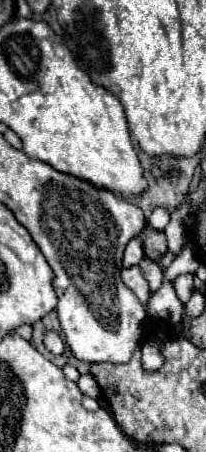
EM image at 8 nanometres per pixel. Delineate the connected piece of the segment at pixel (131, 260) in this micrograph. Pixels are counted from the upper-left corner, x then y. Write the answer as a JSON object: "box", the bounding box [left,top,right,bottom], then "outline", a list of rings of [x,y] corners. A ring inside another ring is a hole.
{"box":[122,238,144,268],"outline":[[[132,238],[124,250],[124,258],[122,258],[122,266],[124,268],[130,268],[130,266],[136,266],[140,260],[144,258],[144,252],[142,252],[142,244]]]}

